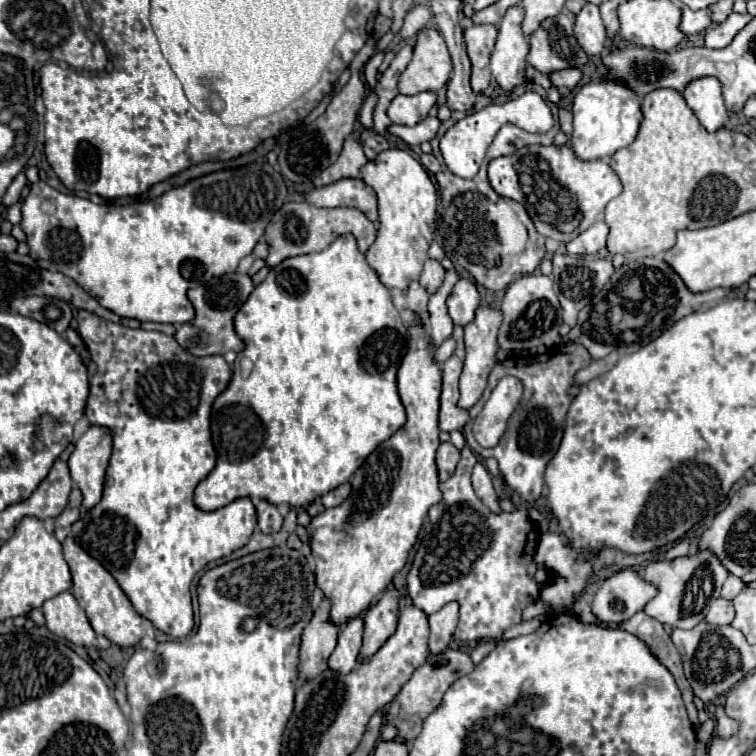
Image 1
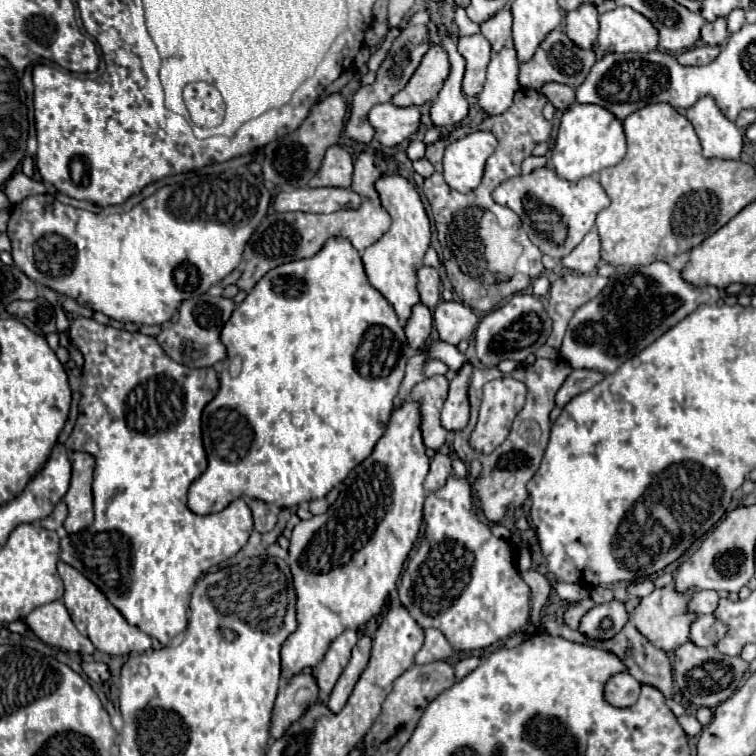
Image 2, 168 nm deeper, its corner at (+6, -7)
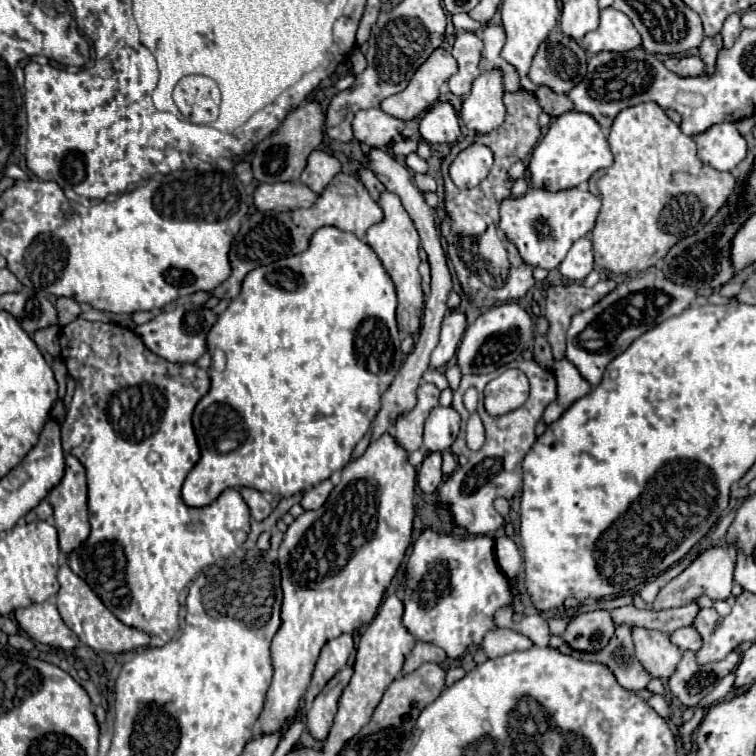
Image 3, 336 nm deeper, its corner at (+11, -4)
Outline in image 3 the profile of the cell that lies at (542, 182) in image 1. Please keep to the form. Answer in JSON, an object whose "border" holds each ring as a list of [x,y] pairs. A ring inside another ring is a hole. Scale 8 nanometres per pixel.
{"border":[[[530,187],[522,197],[506,197],[500,203],[498,227],[518,247],[522,259],[532,267],[556,269],[566,257],[572,243],[586,237],[600,211],[600,199],[586,187],[570,187],[562,191],[550,191],[546,187]]]}

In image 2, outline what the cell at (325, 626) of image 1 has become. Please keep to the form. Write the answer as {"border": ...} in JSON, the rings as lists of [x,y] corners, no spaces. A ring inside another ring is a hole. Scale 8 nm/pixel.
{"border":[[[303,670],[301,674],[285,680],[279,686],[279,694],[275,700],[273,716],[271,716],[271,738],[277,740],[305,710],[317,702],[317,684],[311,676],[311,670]]]}

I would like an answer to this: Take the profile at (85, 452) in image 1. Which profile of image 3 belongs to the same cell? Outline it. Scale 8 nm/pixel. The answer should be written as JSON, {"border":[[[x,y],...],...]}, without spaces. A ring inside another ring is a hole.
{"border":[[[66,455],[66,471],[62,481],[50,491],[50,503],[54,507],[54,525],[58,531],[58,541],[60,541],[60,551],[68,553],[72,549],[76,549],[90,531],[90,523],[88,523],[88,495],[86,495],[86,469],[84,465],[74,457],[74,455]]]}

